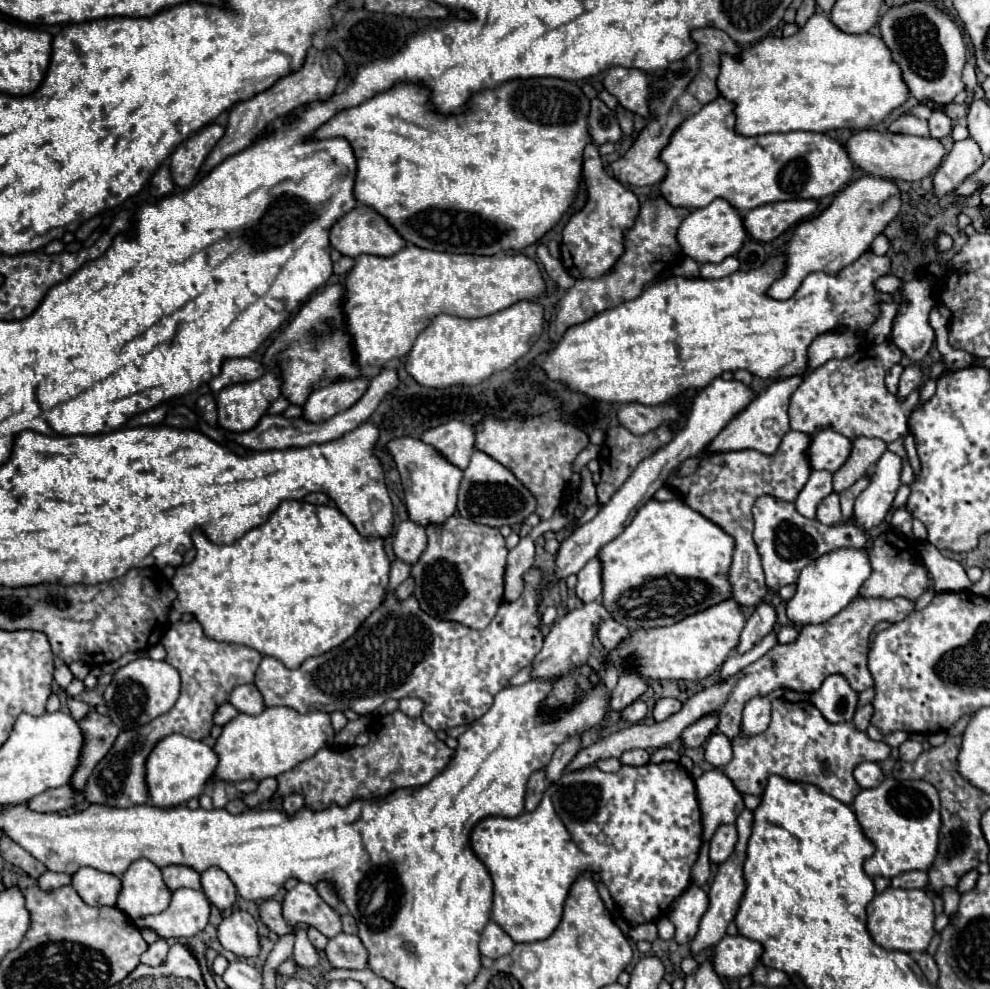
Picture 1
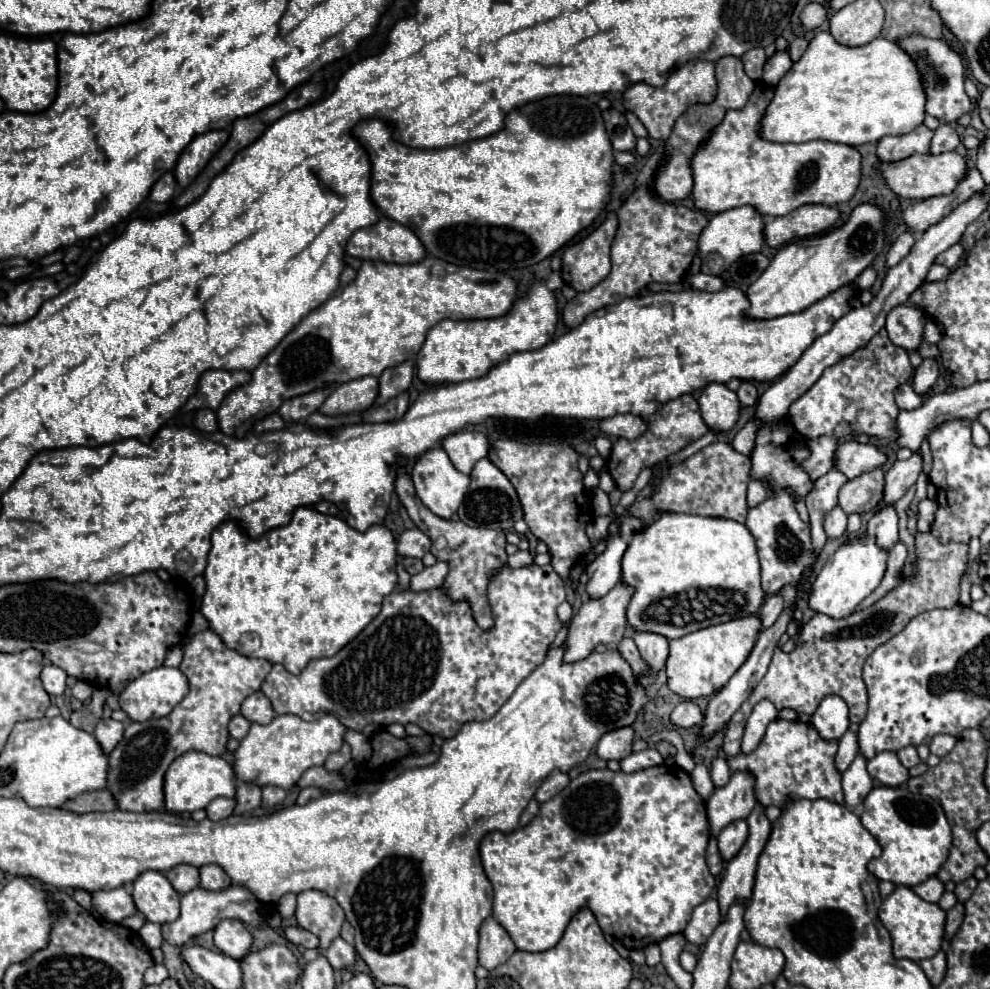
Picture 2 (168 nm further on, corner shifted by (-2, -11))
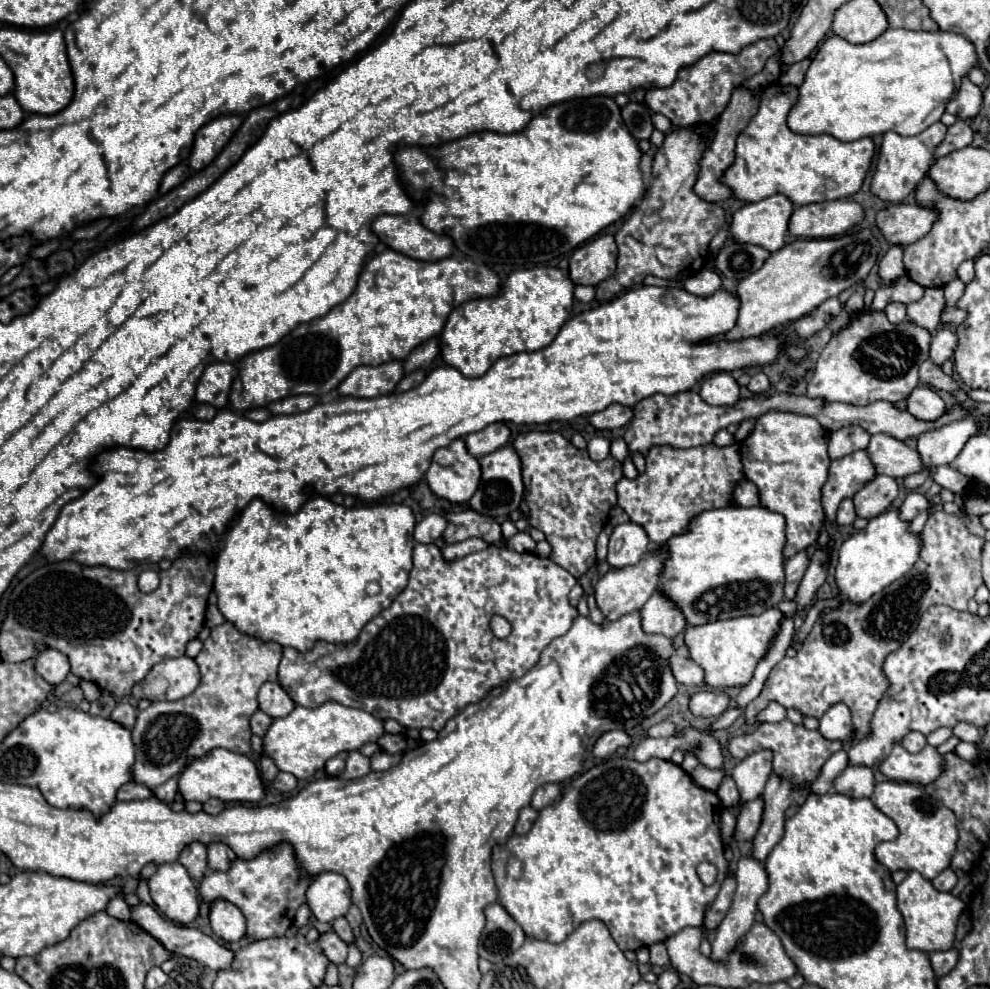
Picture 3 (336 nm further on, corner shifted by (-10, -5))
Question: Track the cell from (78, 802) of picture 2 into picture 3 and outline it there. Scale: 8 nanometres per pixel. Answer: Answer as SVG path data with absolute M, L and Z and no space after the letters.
M133 781L125 783L119 791L117 791L117 801L135 801L135 799L147 799L151 797L151 791L143 785L137 785Z

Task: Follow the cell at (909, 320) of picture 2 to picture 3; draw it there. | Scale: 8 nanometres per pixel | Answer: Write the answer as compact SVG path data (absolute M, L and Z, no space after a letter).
M891 303L891 305L887 305L885 315L887 315L887 319L893 325L899 325L899 323L905 323L907 321L907 309L905 309L903 303Z

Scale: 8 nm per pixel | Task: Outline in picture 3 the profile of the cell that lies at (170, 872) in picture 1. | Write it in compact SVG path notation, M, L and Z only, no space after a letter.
M191 843L179 855L179 863L187 869L193 881L201 881L207 873L207 847L203 843Z

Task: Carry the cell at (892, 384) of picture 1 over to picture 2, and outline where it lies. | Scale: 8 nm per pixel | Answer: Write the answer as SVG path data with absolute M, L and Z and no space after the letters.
M905 383L897 389L895 399L897 399L899 409L905 409L905 411L911 411L911 409L917 409L917 407L923 405L923 397L917 395L909 383Z

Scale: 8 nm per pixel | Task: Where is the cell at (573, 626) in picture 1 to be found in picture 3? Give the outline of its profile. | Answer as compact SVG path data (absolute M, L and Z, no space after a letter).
M655 549L655 551L645 553L637 565L607 571L607 573L599 579L599 583L595 585L595 601L597 601L597 607L599 607L599 611L603 613L603 617L609 619L609 621L615 621L615 619L623 617L625 613L641 611L643 603L645 603L645 601L655 593L655 589L657 589L659 573L661 573L661 569L663 569L663 559L665 559L665 551L663 551L663 549Z

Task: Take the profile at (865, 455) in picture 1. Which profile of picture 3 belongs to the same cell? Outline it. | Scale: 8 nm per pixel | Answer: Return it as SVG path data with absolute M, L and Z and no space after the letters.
M875 475L861 491L853 495L857 517L873 519L883 513L897 497L897 483L889 475Z

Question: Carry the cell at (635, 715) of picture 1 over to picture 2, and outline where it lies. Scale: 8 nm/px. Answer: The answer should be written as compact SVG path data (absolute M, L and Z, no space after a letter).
M631 727L615 729L615 731L605 733L601 737L601 741L595 747L595 755L603 761L611 761L611 759L619 761L631 753L631 743L633 743L633 729Z

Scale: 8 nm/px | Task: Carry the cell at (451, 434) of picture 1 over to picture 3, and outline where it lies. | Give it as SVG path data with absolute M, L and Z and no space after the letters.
M491 423L485 429L467 435L463 441L465 441L467 451L479 459L483 455L489 455L489 453L501 449L509 441L509 435L511 435L511 431L505 423Z

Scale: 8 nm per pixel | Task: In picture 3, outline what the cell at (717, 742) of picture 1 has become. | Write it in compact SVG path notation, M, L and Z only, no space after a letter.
M725 775L719 789L717 789L717 795L721 799L721 803L725 807L733 807L739 803L739 793L737 793L737 787L735 787L735 781L731 775Z

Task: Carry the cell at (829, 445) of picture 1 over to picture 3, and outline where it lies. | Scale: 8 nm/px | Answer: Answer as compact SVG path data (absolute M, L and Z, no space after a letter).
M883 433L871 437L867 453L875 471L889 477L907 477L925 469L917 449L911 449L903 441Z

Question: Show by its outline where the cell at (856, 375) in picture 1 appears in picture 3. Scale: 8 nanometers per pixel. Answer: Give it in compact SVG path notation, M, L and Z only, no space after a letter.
M859 313L851 319L851 325L839 335L833 335L827 347L823 349L815 373L807 383L809 399L823 399L825 403L851 403L851 405L871 405L875 401L901 401L905 399L913 387L919 385L919 365L929 359L929 343L931 333L913 325L911 321L893 325L887 321L885 313Z

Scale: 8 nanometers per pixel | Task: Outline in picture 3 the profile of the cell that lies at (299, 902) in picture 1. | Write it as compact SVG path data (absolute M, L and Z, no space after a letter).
M321 873L307 889L307 905L321 923L333 923L351 907L351 889L343 875Z

